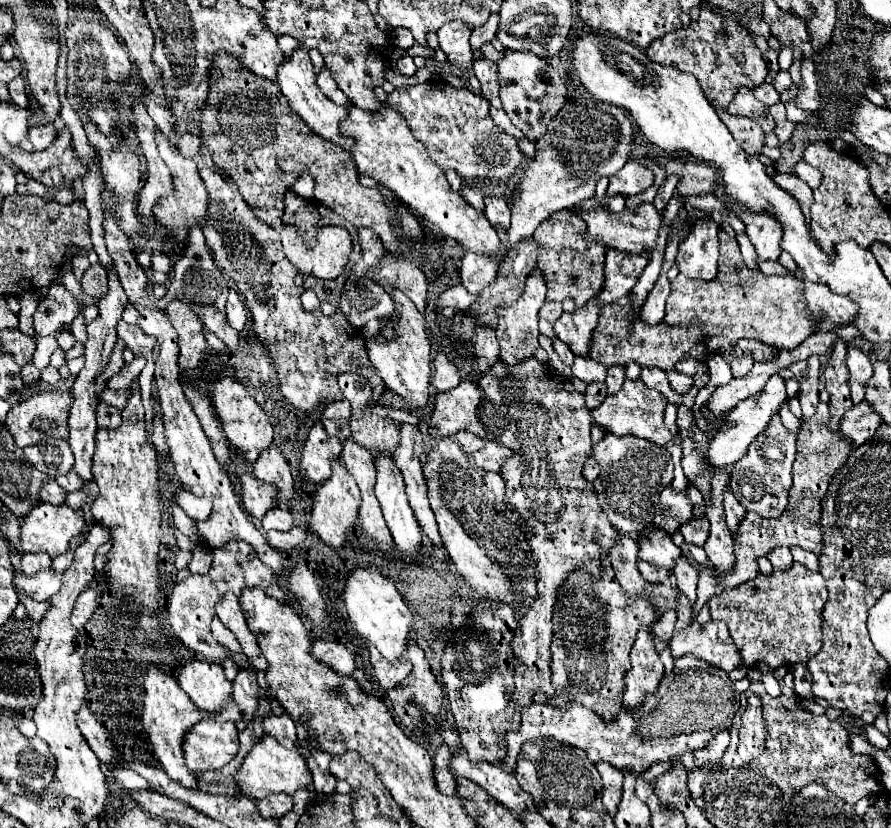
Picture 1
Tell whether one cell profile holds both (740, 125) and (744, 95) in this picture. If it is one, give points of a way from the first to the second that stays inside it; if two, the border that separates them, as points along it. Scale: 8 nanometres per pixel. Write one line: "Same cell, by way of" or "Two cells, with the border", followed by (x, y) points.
Two cells, with the border (727, 109), (733, 115), (752, 118), (765, 133)

